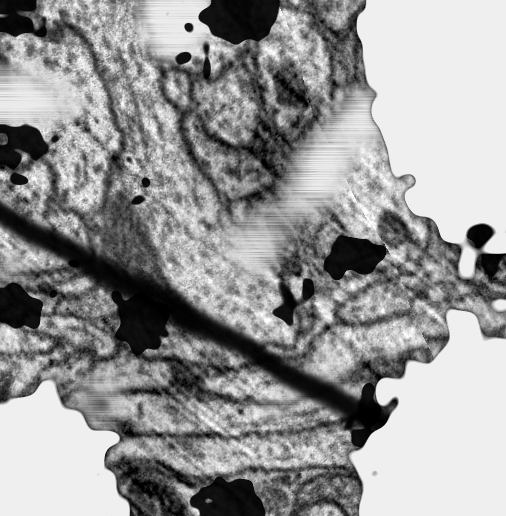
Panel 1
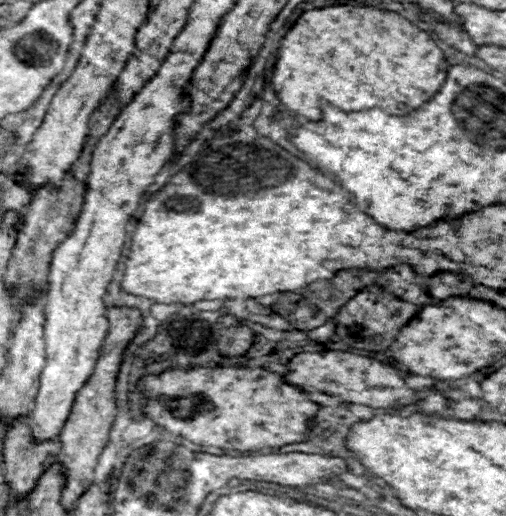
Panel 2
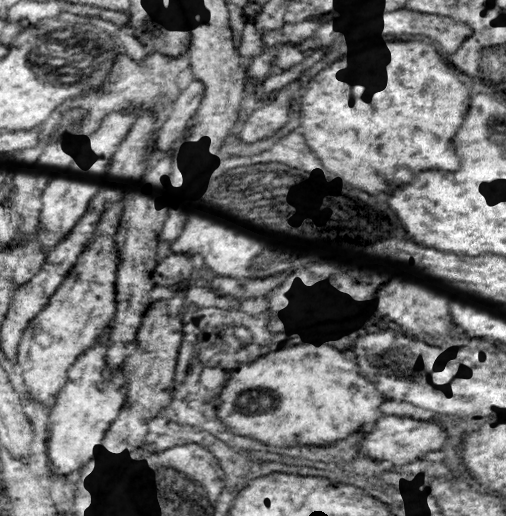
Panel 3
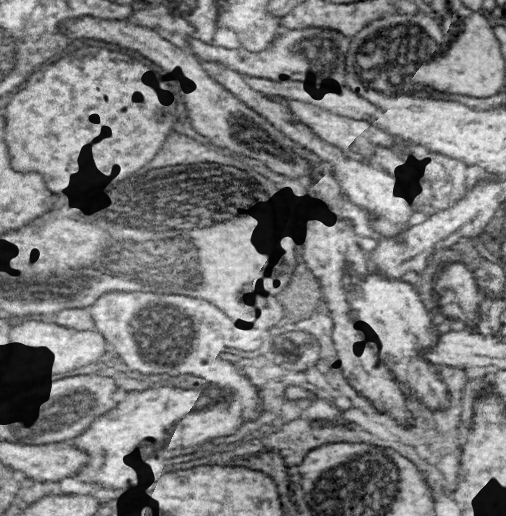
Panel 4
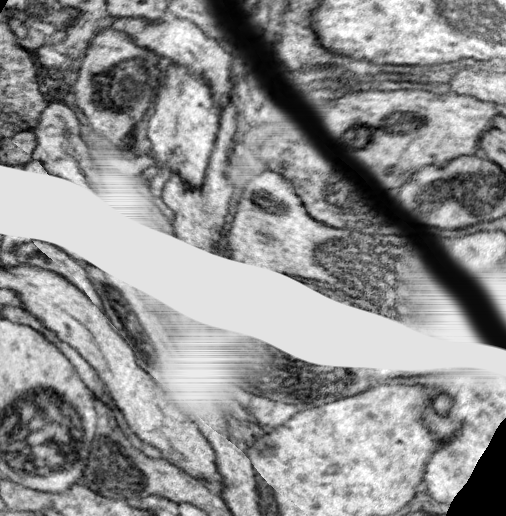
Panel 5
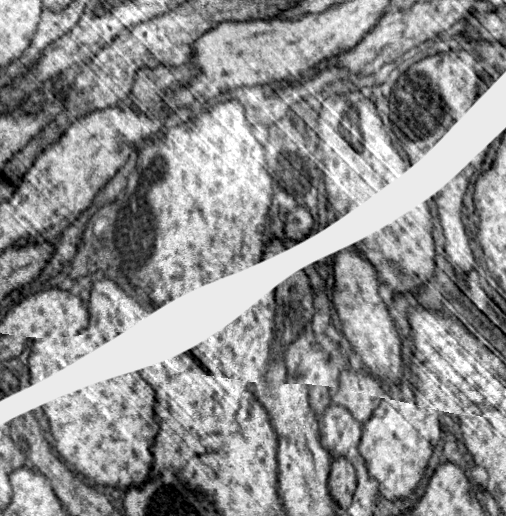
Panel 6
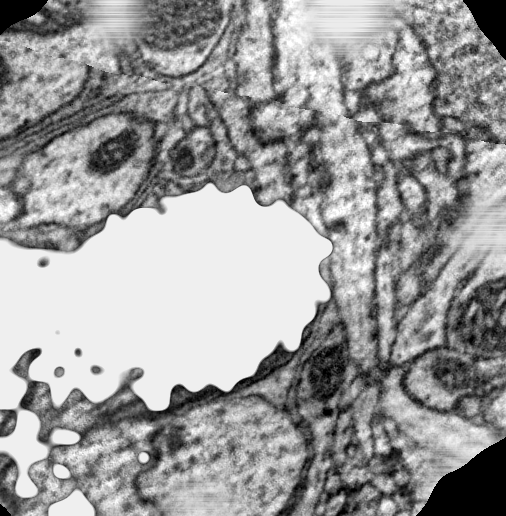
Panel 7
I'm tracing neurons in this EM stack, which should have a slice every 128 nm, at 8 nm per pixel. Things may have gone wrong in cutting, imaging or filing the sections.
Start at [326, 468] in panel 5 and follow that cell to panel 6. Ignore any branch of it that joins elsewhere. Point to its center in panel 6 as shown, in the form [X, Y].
[99, 408]

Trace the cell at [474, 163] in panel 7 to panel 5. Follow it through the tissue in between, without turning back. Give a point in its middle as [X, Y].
[66, 308]

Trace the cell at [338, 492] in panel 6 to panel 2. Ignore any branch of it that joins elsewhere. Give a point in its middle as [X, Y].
[450, 284]

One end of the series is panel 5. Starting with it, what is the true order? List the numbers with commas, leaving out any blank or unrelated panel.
5, 4, 7, 3, 1, 2, 6

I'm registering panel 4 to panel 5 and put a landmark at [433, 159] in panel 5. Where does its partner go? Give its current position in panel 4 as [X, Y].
[88, 426]

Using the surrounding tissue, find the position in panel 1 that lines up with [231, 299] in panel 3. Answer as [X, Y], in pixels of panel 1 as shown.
[299, 263]

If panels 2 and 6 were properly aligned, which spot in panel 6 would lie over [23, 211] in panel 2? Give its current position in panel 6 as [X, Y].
[135, 20]

